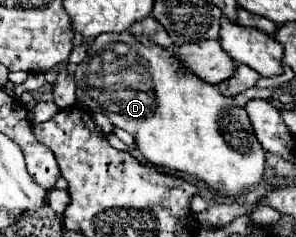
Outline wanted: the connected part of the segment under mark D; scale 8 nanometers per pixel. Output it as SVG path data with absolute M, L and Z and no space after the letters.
M130 31L98 35L88 45L86 59L76 69L76 85L76 97L90 107L92 113L106 115L116 127L134 135L136 149L148 163L204 179L212 189L222 189L230 197L246 193L252 185L262 181L264 149L252 131L246 109L236 107L234 99L222 95L216 85L182 69L178 57L160 49L154 41L144 45Z

